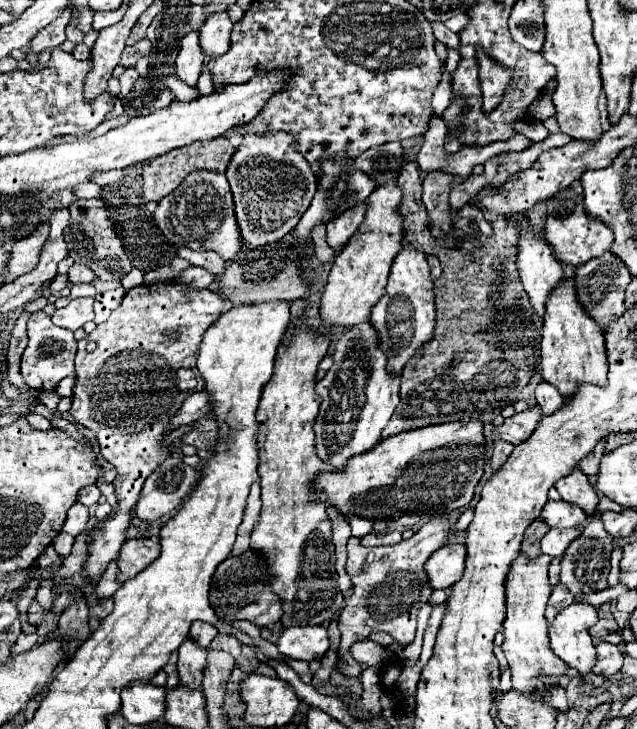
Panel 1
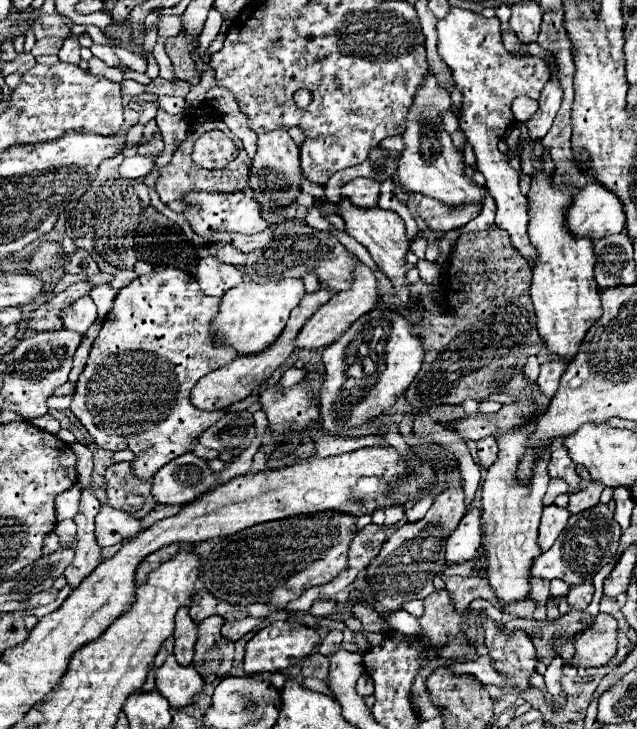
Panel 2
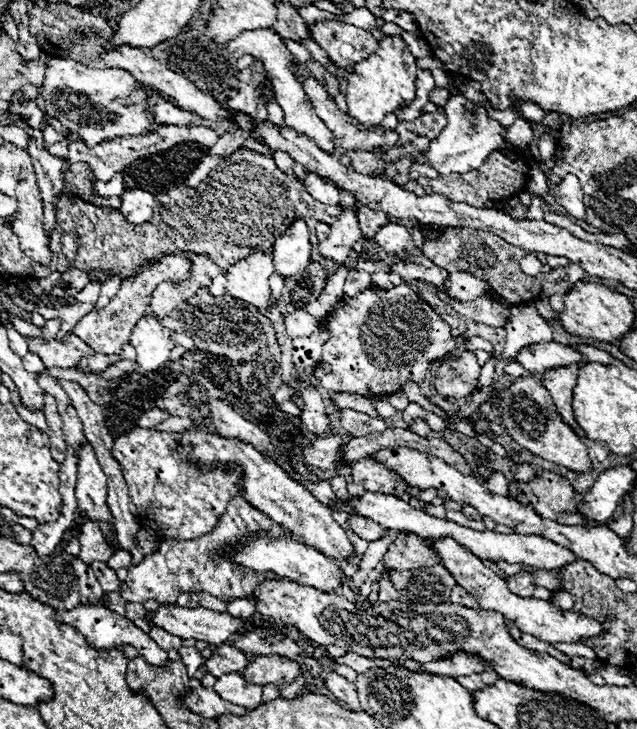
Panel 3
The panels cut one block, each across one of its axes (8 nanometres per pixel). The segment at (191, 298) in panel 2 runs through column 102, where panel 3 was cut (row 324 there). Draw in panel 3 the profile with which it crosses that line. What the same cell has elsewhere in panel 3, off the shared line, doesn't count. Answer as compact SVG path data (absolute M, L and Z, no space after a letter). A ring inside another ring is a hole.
M408 284L394 286L392 290L368 288L356 296L342 296L340 302L328 312L324 326L330 336L324 344L320 362L312 368L312 376L324 390L352 392L366 398L372 398L376 394L388 396L402 390L408 380L420 386L434 362L450 360L458 352L458 340L452 336L452 328ZM322 364L330 364L332 374L322 374Z

